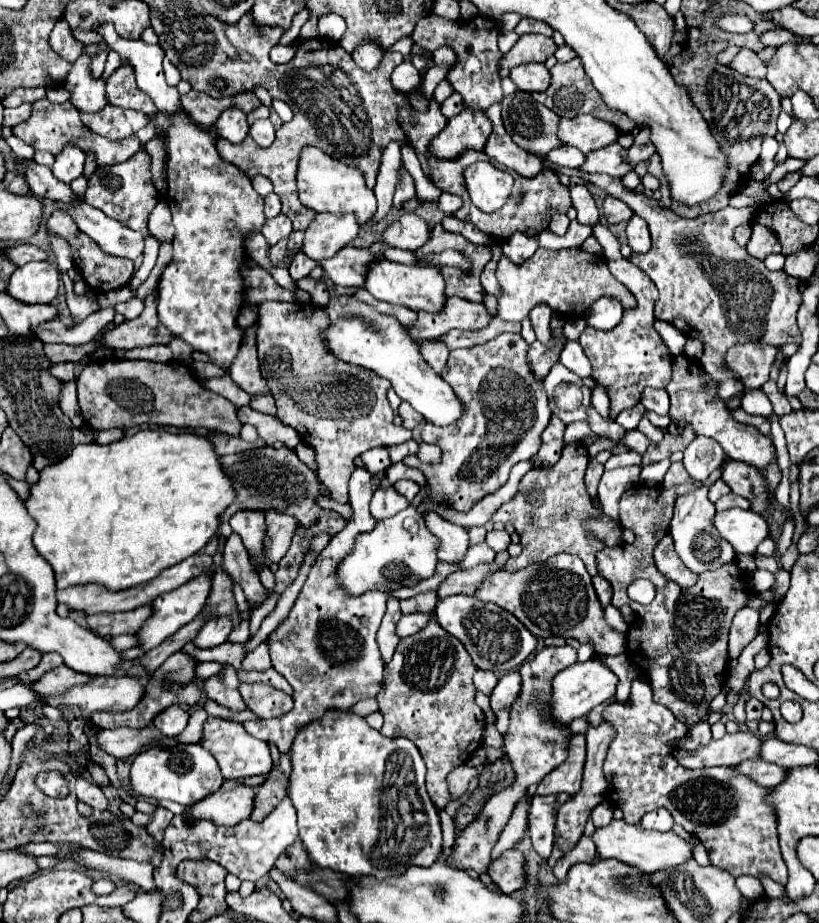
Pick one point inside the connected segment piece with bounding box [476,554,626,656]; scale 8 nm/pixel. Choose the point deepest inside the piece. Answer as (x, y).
(556, 598)

